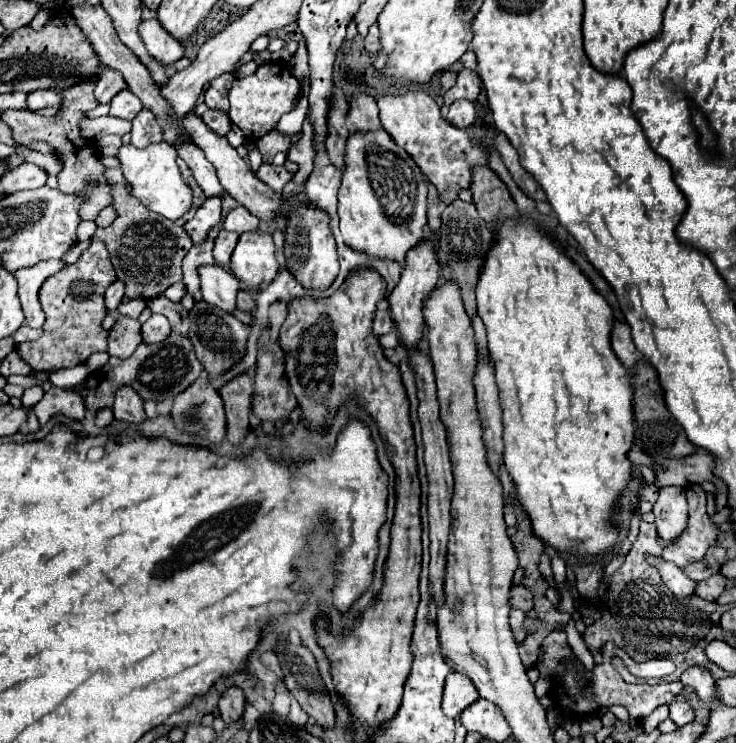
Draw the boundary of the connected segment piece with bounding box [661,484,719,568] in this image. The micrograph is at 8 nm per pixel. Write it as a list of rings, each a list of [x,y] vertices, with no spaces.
[[[699,484],[687,488],[687,502],[689,502],[689,518],[683,536],[673,540],[671,546],[663,548],[663,560],[679,564],[685,568],[691,562],[697,562],[705,556],[707,548],[715,544],[719,530],[711,522],[707,514],[707,494]]]

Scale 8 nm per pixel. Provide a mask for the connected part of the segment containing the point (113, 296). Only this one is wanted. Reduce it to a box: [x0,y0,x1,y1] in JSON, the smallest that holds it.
[105,280,125,312]

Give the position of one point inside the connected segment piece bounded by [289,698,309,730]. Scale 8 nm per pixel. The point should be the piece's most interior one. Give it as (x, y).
(297, 716)

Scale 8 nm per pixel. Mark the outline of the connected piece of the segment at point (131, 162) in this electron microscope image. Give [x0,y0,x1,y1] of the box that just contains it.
[115,142,193,220]

